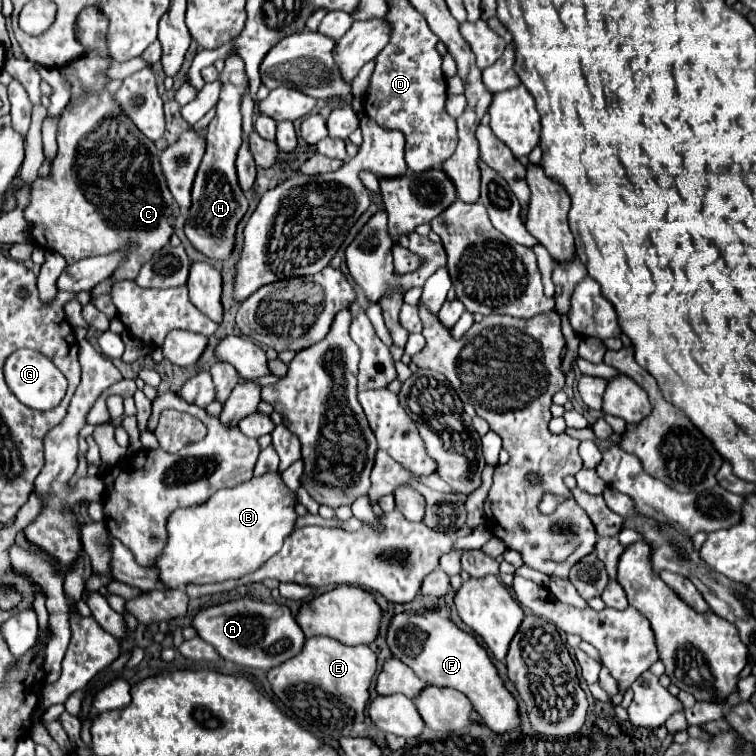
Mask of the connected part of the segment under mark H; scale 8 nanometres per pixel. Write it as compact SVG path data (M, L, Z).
M235 52L225 60L225 68L219 74L219 82L221 82L221 94L215 106L217 114L207 126L207 136L205 136L207 150L193 182L193 194L191 194L193 204L187 214L187 224L185 224L185 234L191 240L191 244L211 260L225 260L231 254L237 222L243 218L243 214L249 208L247 198L239 190L239 184L235 178L235 156L237 156L237 150L241 146L241 136L243 136L241 98L249 90L243 60Z

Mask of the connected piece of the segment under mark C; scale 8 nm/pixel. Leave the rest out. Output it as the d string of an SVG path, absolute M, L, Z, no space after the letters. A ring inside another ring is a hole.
M87 6L77 16L75 36L79 44L85 46L85 52L59 68L59 72L71 86L73 104L67 106L59 116L57 126L59 152L53 160L51 178L33 182L31 204L25 210L25 218L35 226L35 232L39 232L39 222L43 224L47 248L65 256L67 264L75 264L87 256L109 254L111 250L123 246L127 238L139 238L139 250L135 250L135 254L131 254L127 262L122 262L107 280L93 288L92 298L110 293L116 281L133 280L139 274L143 262L147 262L157 250L161 250L173 234L173 228L169 224L169 218L173 214L173 198L159 166L161 150L157 150L155 144L135 128L135 124L129 120L129 116L123 112L123 108L113 100L113 96L107 90L109 76L105 72L111 66L111 56L107 50L107 26L109 20L97 6Z

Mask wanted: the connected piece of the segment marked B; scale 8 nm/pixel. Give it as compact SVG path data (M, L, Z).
M269 472L259 478L251 478L235 490L215 492L203 506L191 510L175 510L167 520L167 544L161 554L155 558L153 566L157 570L157 580L167 588L185 588L187 584L215 584L231 578L241 578L249 572L255 572L263 562L277 554L283 546L283 540L293 532L297 514L293 506L297 504L295 492L287 490L281 482L279 472Z

